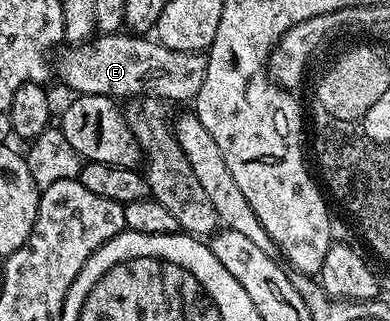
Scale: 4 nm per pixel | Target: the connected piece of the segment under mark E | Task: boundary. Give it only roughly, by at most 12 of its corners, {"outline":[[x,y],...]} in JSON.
{"outline":[[124,31],[57,64],[72,93],[191,102],[205,52]]}

